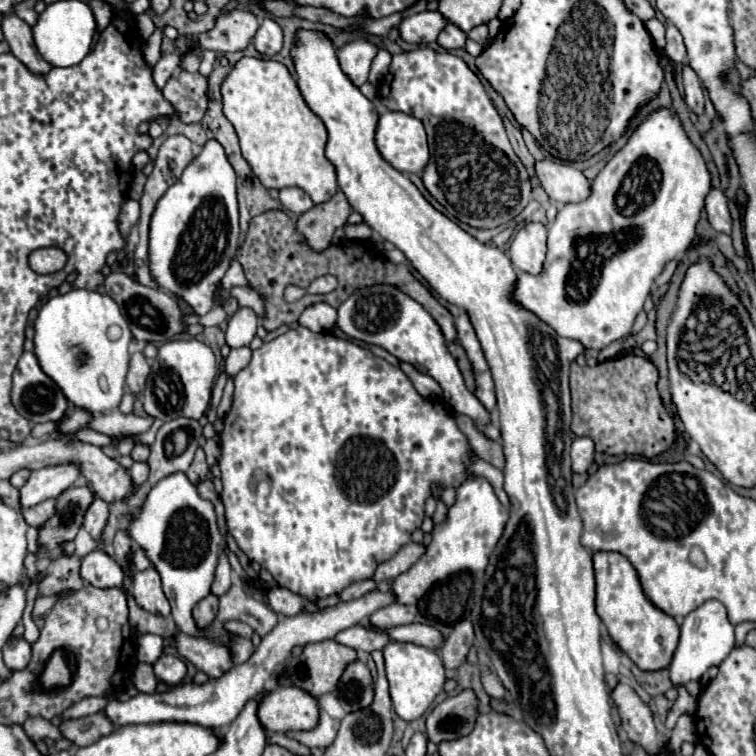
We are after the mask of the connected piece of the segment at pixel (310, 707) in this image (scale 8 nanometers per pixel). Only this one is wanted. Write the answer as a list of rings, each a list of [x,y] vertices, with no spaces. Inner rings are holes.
[[[275,684],[259,706],[259,720],[267,730],[299,732],[319,722],[317,698],[291,684]]]

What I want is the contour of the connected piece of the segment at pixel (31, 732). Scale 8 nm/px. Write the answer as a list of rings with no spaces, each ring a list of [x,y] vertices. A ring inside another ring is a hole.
[[[29,718],[23,724],[23,729],[34,743],[45,738],[63,740],[63,734],[59,732],[59,728],[55,724],[51,724],[49,720],[45,720],[45,718]]]

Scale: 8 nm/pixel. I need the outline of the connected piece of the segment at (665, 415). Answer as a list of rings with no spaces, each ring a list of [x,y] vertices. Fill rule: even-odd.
[[[625,354],[617,360],[605,360],[595,368],[571,366],[571,398],[573,398],[573,422],[575,436],[589,436],[595,442],[597,452],[611,456],[637,454],[653,458],[677,444],[675,420],[667,406],[661,402],[657,390],[659,370],[657,366],[637,354]]]

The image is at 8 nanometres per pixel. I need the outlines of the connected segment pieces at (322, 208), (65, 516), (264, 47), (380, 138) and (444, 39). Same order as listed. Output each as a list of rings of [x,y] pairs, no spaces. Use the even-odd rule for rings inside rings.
[[[339,190],[329,202],[317,204],[309,212],[299,216],[297,230],[305,236],[307,244],[313,250],[325,250],[331,244],[335,230],[345,226],[349,214],[351,206]]]
[[[85,482],[67,488],[67,492],[55,498],[55,514],[39,528],[39,550],[37,560],[55,560],[63,554],[63,544],[75,540],[83,528],[85,512],[93,502],[91,486]]]
[[[265,18],[253,38],[253,44],[261,56],[265,58],[275,56],[283,48],[283,32],[279,24],[273,18]]]
[[[403,112],[381,114],[375,142],[381,156],[399,172],[421,174],[427,166],[427,134],[415,116]]]
[[[447,24],[445,26],[445,30],[439,34],[439,38],[437,38],[437,42],[439,42],[439,46],[443,46],[445,50],[453,50],[453,48],[463,48],[465,46],[465,42],[467,42],[467,32],[463,32],[459,26],[455,26],[455,24]]]

